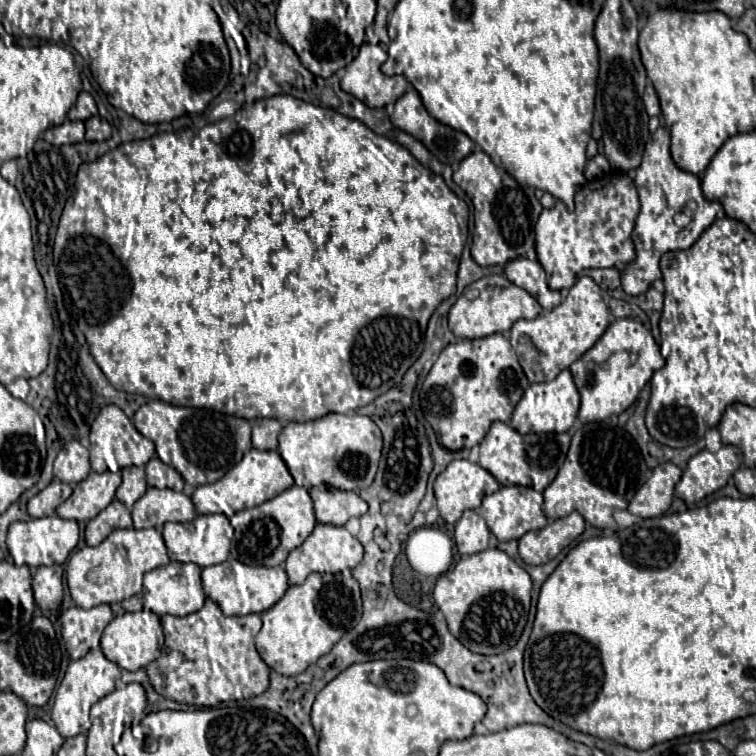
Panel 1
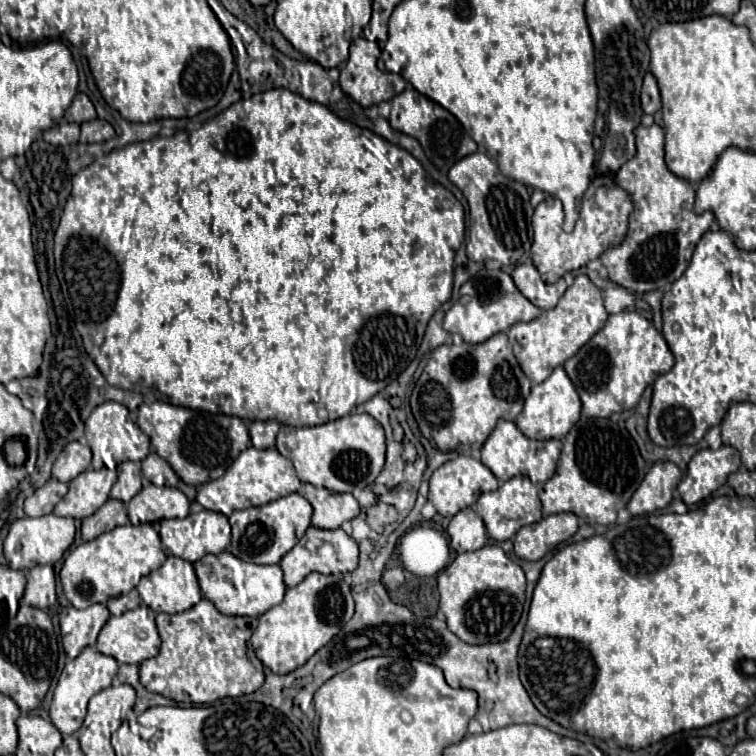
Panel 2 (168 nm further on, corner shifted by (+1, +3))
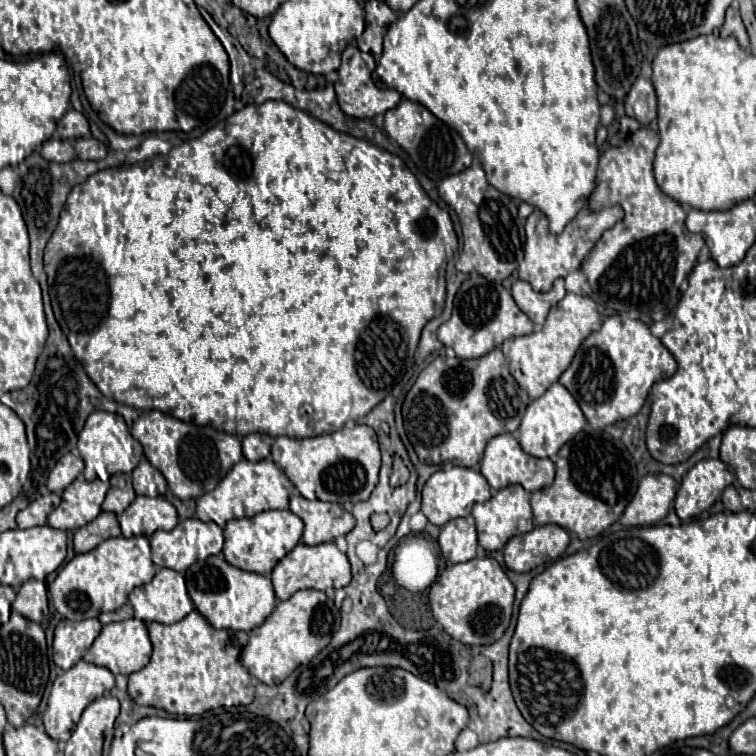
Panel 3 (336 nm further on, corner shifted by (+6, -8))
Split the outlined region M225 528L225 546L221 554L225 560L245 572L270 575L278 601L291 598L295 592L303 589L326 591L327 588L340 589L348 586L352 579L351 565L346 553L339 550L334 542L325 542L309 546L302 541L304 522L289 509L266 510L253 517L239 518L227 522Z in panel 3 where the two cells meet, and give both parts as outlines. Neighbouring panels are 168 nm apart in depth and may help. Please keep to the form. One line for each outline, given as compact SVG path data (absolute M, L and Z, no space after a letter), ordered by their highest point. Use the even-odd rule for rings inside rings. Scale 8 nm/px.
M289 509L266 510L253 517L231 520L224 528L225 546L221 554L225 554L225 560L245 572L271 575L276 564L302 541L304 522Z
M301 541L276 564L270 578L278 601L284 601L291 598L298 590L326 591L330 587L336 590L348 586L352 579L352 570L347 554L339 550L335 541L315 546L309 546Z

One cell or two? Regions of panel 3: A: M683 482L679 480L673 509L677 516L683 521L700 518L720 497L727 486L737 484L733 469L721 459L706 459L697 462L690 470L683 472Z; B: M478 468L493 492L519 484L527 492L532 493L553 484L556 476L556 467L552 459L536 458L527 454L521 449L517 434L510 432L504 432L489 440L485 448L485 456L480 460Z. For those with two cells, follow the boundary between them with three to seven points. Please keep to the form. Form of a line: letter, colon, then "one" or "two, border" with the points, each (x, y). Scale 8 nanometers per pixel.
A: one
B: one

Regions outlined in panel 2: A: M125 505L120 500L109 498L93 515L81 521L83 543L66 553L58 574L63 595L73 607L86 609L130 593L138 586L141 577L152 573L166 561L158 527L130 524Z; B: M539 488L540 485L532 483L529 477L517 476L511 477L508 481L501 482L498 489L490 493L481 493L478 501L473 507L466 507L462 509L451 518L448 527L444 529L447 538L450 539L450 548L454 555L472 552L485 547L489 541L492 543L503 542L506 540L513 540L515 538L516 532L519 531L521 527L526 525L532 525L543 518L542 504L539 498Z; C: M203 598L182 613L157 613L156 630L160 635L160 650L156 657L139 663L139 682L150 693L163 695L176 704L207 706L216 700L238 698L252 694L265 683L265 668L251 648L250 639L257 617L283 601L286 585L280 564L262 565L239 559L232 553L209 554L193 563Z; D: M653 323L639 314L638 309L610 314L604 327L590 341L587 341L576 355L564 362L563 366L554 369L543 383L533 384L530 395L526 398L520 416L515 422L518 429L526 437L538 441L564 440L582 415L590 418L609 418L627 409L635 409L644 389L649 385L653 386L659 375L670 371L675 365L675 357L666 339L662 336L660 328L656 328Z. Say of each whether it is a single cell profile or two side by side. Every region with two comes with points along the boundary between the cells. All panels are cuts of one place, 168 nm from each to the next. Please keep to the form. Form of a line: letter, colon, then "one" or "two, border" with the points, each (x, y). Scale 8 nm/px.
A: two, border (129, 523), (116, 526), (92, 540), (83, 542)
B: two, border (473, 507), (473, 510), (481, 518), (486, 535), (490, 540)
C: two, border (203, 598), (207, 598), (223, 614), (244, 615), (256, 618)
D: two, border (563, 365), (563, 369), (579, 397), (581, 403), (580, 412), (582, 414)

